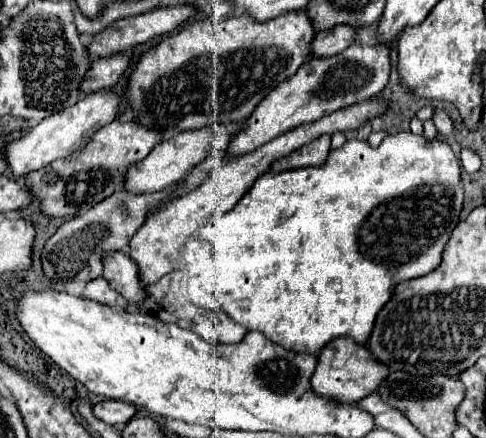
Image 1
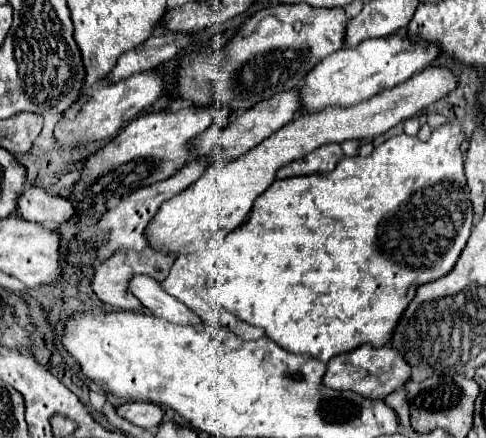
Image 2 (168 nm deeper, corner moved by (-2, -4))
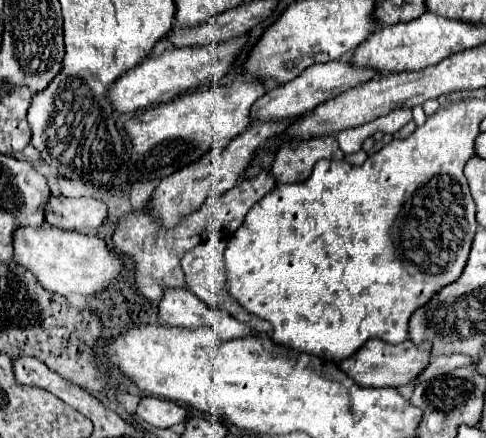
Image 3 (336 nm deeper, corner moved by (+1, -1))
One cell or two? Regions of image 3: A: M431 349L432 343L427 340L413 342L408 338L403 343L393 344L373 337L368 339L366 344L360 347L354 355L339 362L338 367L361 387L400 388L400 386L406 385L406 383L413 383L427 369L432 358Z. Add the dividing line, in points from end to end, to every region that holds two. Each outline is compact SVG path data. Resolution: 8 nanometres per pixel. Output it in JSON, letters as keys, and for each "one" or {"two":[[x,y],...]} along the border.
{"A":"one"}

